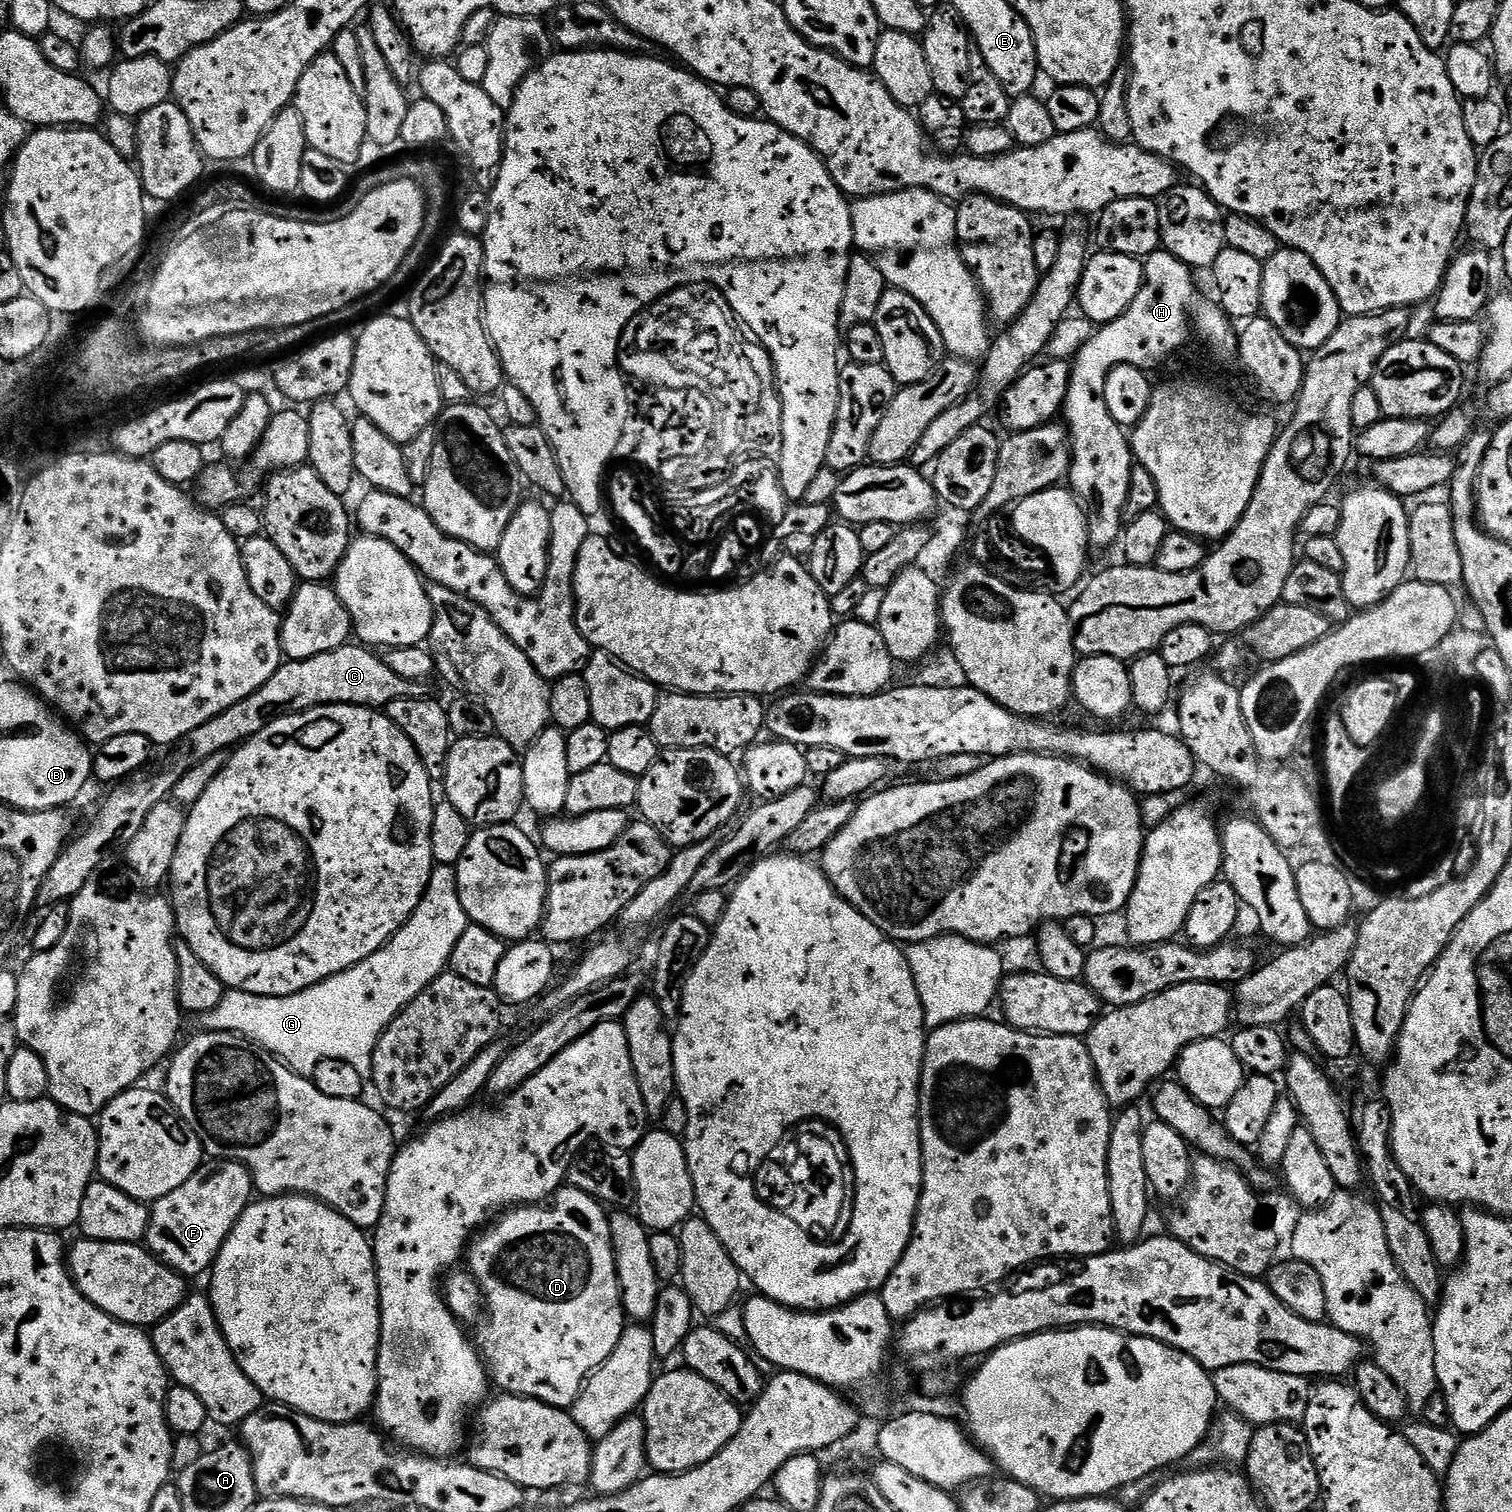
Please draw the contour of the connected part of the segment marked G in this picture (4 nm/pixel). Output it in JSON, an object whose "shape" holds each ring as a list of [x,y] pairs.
{"shape":[[[436,864],[424,892],[424,899],[420,901],[412,917],[394,933],[392,939],[387,940],[374,954],[370,954],[370,958],[293,996],[259,996],[225,991],[222,1002],[218,1002],[216,1009],[207,1014],[207,1027],[213,1032],[235,1032],[245,1040],[259,1044],[300,1076],[311,1077],[318,1062],[326,1058],[338,1058],[350,1062],[354,1070],[358,1070],[358,1074],[371,1077],[372,1055],[380,1036],[411,1000],[418,998],[418,994],[422,994],[422,990],[426,990],[426,986],[430,986],[434,978],[446,971],[454,954],[454,945],[458,943],[458,938],[462,938],[462,930],[466,930],[469,923],[468,915],[462,910],[462,902],[458,898],[455,867]]]}

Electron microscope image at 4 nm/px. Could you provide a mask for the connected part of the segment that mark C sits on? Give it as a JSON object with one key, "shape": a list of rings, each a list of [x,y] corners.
{"shape":[[[356,642],[343,644],[338,650],[326,654],[314,654],[314,658],[305,660],[285,659],[278,670],[270,678],[270,682],[262,682],[250,698],[242,698],[242,702],[234,702],[230,710],[222,710],[210,722],[198,726],[186,737],[186,745],[192,751],[192,757],[180,756],[176,760],[176,769],[160,768],[149,776],[137,775],[119,786],[105,798],[96,817],[88,824],[88,829],[80,837],[69,839],[58,854],[54,866],[50,866],[50,874],[42,878],[36,895],[36,908],[47,910],[59,904],[68,904],[86,886],[90,874],[94,870],[105,867],[111,852],[127,850],[130,842],[134,842],[138,830],[142,830],[150,810],[158,806],[158,802],[171,797],[178,773],[185,772],[190,765],[202,762],[202,758],[210,758],[210,754],[218,754],[235,749],[245,740],[254,738],[254,734],[262,731],[270,722],[283,716],[293,716],[323,704],[353,704],[359,708],[373,710],[387,709],[390,702],[398,698],[422,698],[428,696],[429,685],[424,682],[410,682],[406,678],[398,678],[390,666],[375,651]]]}

